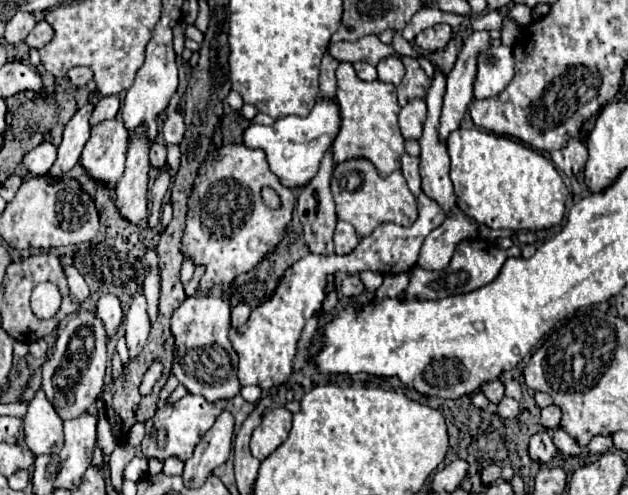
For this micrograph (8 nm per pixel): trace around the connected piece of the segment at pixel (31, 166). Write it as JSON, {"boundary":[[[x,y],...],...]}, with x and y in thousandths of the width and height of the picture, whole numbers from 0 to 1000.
{"boundary":[[[68,287],[62,295],[56,295],[40,319],[37,319],[37,331],[40,339],[46,343],[46,352],[56,352],[56,356],[68,356],[88,327],[91,319],[91,299],[81,291],[81,287]]]}

